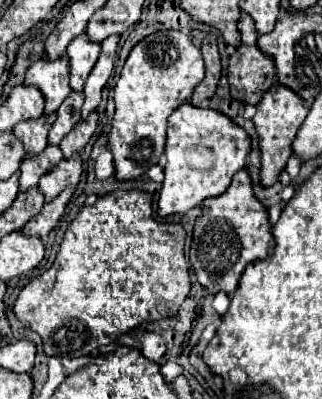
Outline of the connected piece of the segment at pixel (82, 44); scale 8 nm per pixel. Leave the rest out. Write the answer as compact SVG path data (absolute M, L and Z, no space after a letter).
M86 35L76 37L68 45L68 59L70 59L70 87L72 91L82 91L84 83L96 65L100 55L100 45L90 43Z

